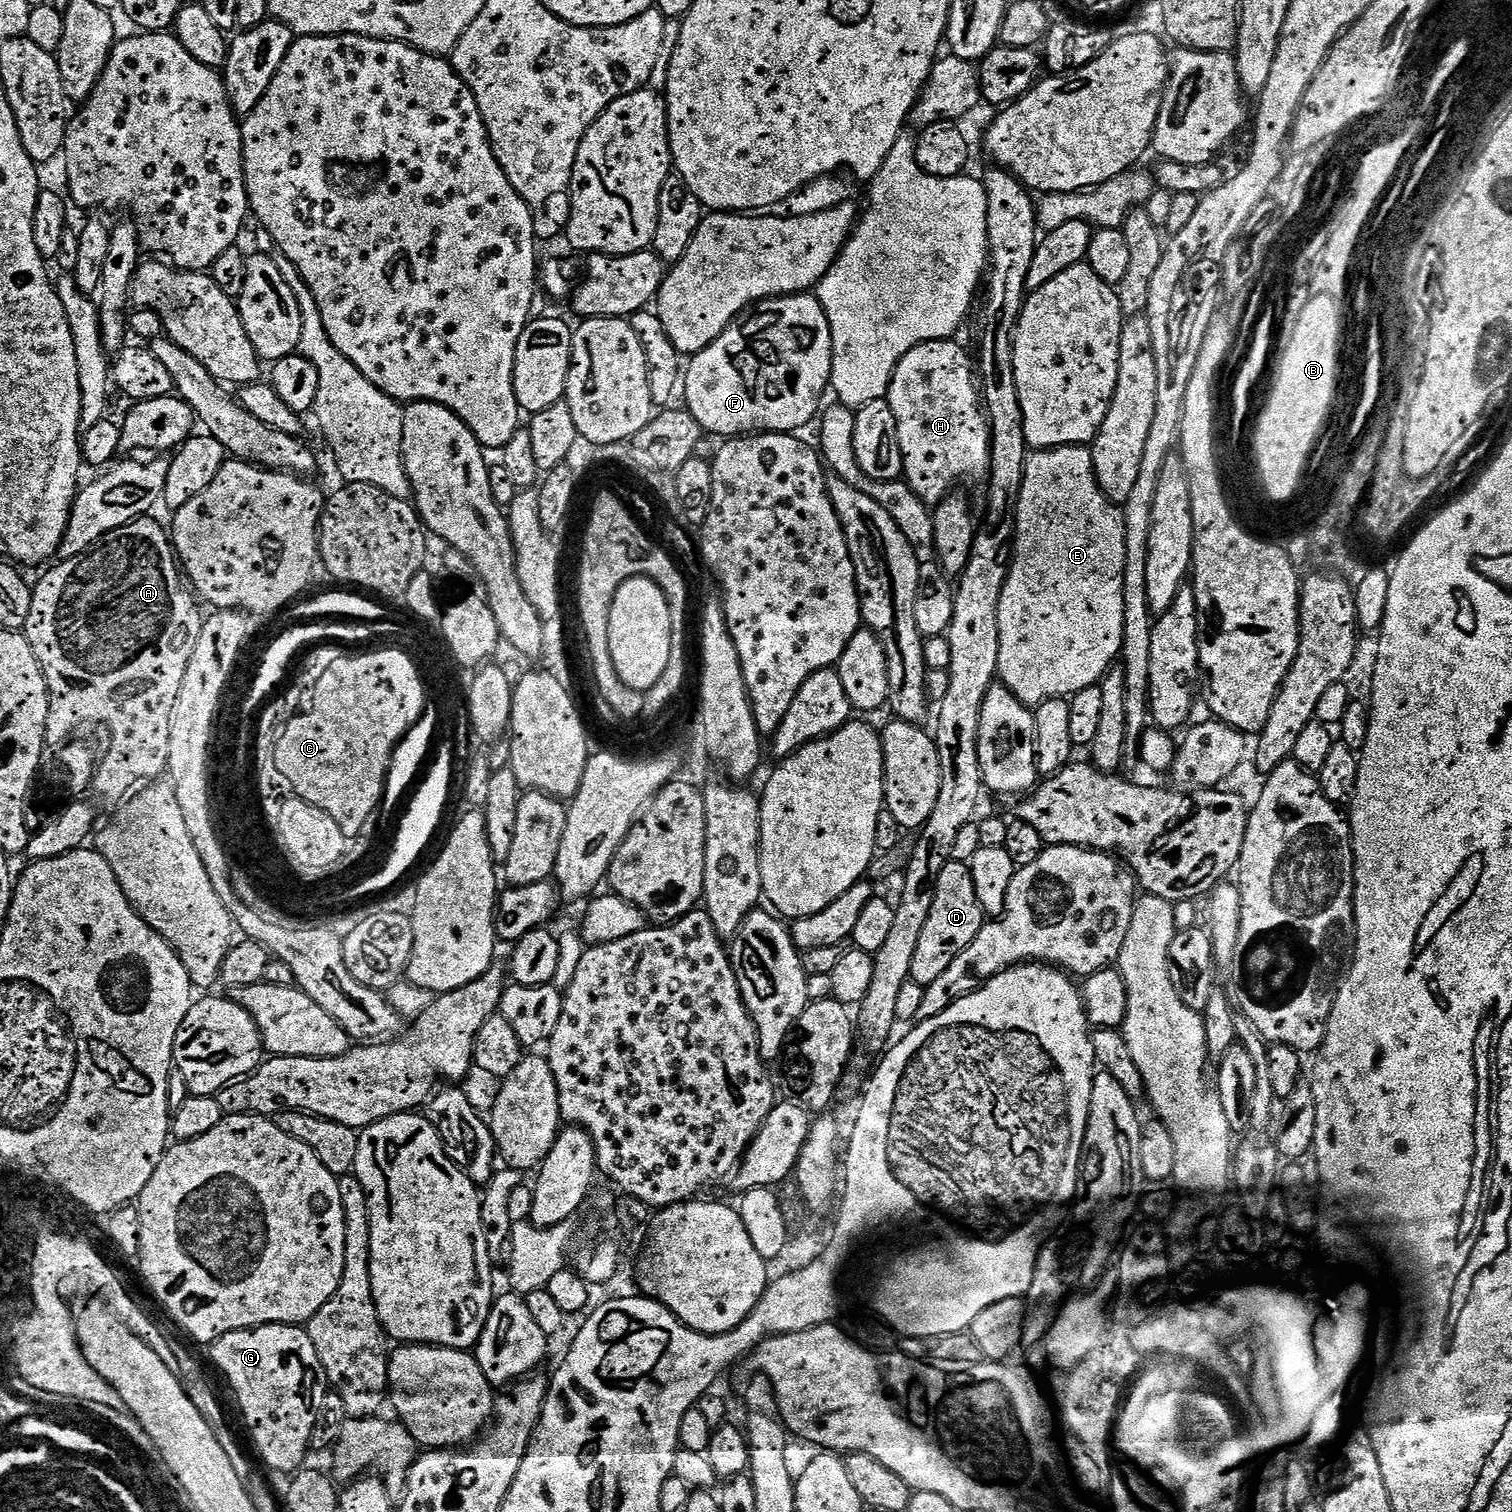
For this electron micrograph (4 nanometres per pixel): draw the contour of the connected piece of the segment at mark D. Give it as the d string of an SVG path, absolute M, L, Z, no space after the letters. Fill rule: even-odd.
M949 859L935 877L936 888L932 898L932 909L922 926L917 949L914 950L911 979L930 986L939 981L943 972L974 942L986 923L984 904L980 901L980 888L975 884L976 876L965 861Z

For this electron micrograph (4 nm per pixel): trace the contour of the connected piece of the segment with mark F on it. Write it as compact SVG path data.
M793 294L753 303L715 342L701 351L704 356L700 355L699 352L696 353L700 360L697 360L694 356L691 357L696 362L696 376L700 376L700 384L692 384L692 392L682 392L682 396L684 400L692 396L692 404L687 407L687 410L691 411L696 408L696 413L692 416L695 419L700 416L697 423L704 420L700 425L702 428L708 424L708 427L703 430L705 433L710 434L712 429L720 428L720 438L732 438L736 436L732 428L742 428L746 434L752 434L752 424L756 424L756 434L796 434L801 431L799 428L804 428L812 419L814 419L813 421L817 419L822 408L820 399L823 398L824 391L826 393L829 391L832 378L832 331L824 307L821 306L815 295Z

